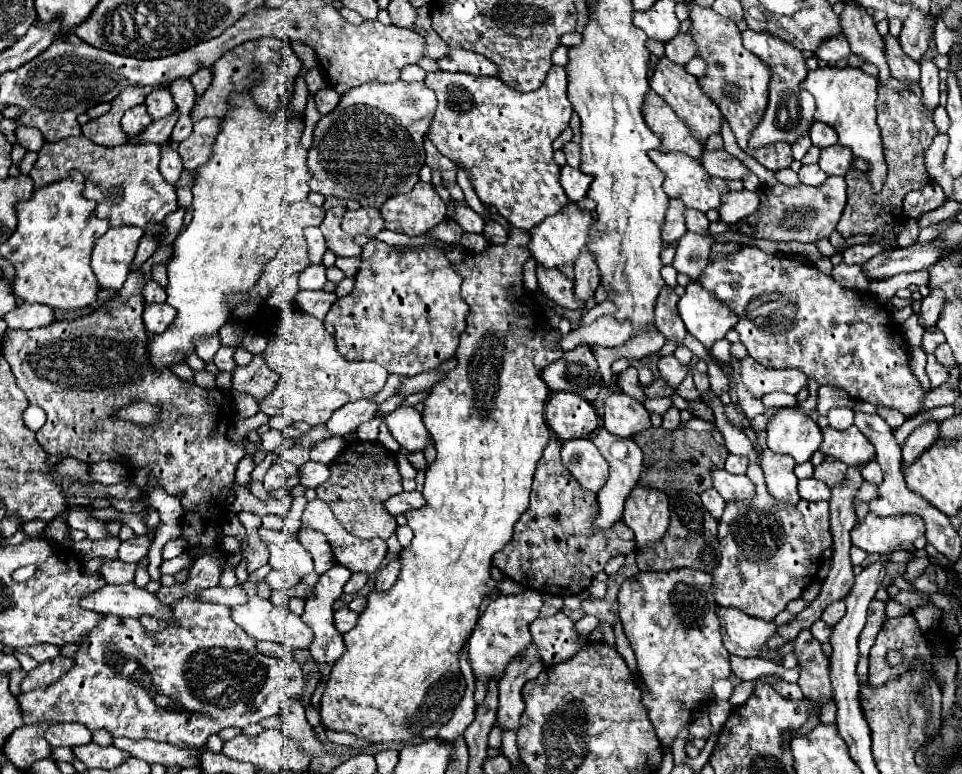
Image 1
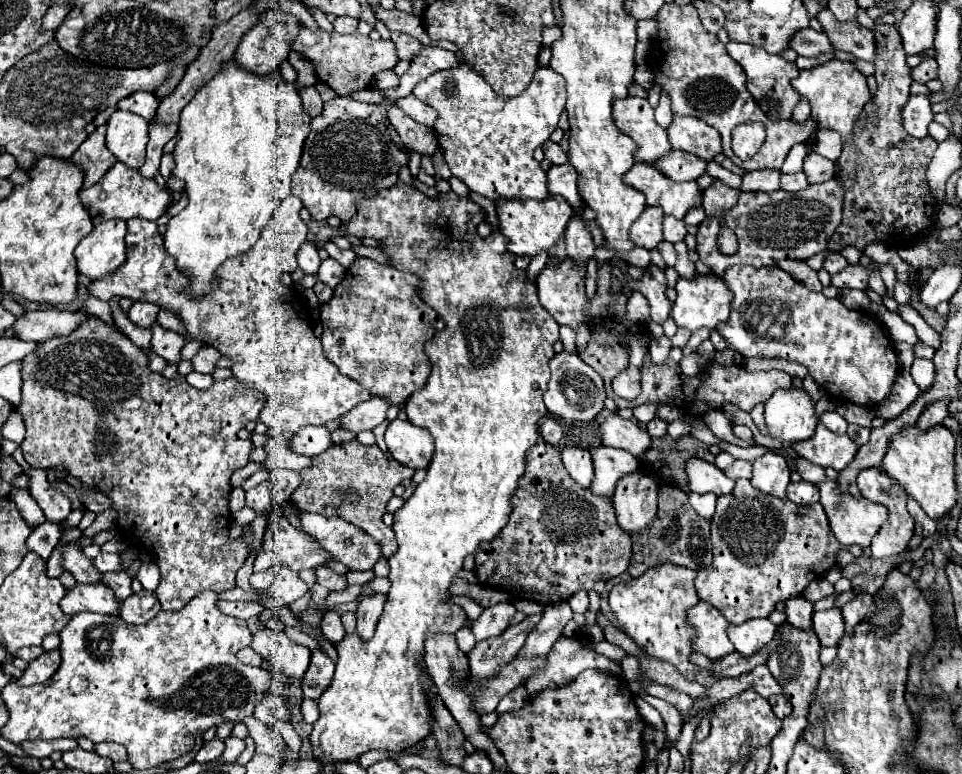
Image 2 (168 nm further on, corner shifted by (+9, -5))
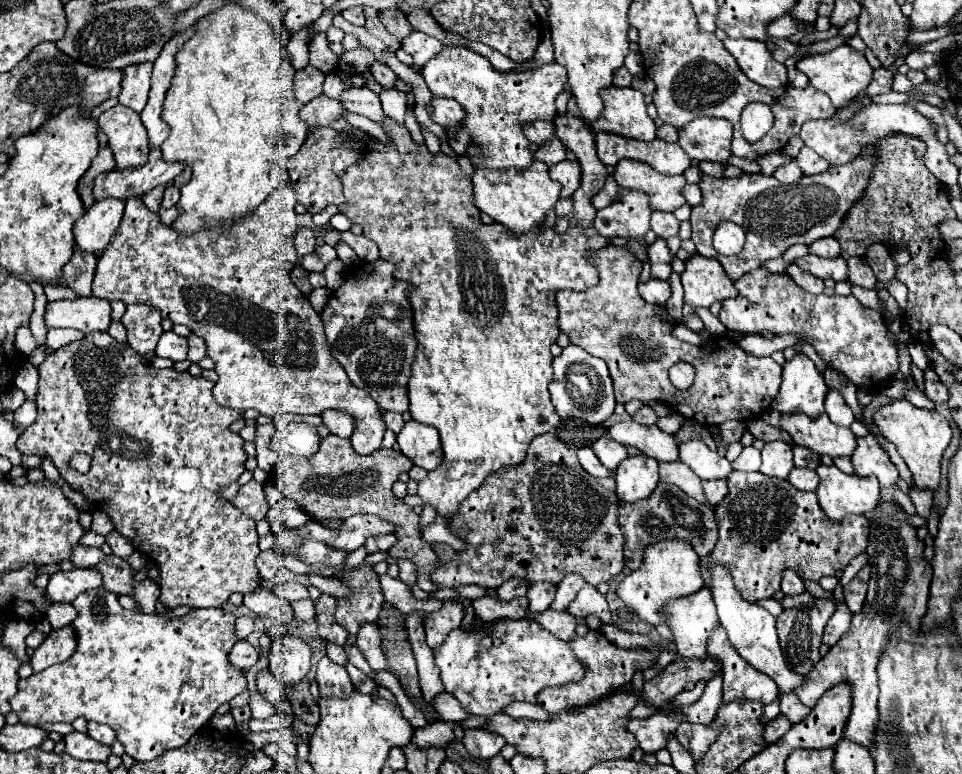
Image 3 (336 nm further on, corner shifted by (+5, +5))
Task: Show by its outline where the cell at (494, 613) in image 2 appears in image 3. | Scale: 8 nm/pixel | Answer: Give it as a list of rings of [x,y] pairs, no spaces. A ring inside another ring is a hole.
[[[517,578],[507,580],[505,584],[501,584],[497,588],[501,600],[513,600],[513,598],[519,598],[519,596],[527,596],[527,590],[529,590],[529,582],[527,580],[517,580]]]

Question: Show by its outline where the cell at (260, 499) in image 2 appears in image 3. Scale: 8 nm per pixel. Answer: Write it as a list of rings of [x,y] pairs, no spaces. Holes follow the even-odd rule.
[[[251,480],[239,488],[237,496],[233,498],[233,506],[253,520],[263,520],[269,510],[263,486],[257,484],[255,480]]]

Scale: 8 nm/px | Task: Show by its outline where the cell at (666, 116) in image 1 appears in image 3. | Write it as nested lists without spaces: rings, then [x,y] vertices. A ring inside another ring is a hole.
[[[609,86],[601,90],[601,100],[601,116],[597,122],[589,122],[593,132],[611,132],[645,142],[655,140],[655,124],[647,114],[647,106],[639,90]]]

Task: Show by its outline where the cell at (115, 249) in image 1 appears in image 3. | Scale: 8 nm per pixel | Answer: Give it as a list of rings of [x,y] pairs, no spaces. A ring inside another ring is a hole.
[[[105,198],[85,210],[85,216],[73,226],[75,242],[81,250],[99,254],[115,236],[121,222],[125,202],[117,198]]]

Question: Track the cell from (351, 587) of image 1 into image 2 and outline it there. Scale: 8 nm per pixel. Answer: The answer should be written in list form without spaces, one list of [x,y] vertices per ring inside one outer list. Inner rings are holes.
[[[367,570],[367,572],[347,572],[345,578],[347,578],[347,586],[365,586],[367,582],[373,580],[373,570]]]

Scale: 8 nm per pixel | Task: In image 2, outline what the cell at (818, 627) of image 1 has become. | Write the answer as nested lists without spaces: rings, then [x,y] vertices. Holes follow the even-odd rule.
[[[803,596],[791,598],[785,602],[785,614],[787,614],[787,622],[799,630],[809,632],[813,628],[811,624],[811,616],[813,616],[813,604],[807,602]]]

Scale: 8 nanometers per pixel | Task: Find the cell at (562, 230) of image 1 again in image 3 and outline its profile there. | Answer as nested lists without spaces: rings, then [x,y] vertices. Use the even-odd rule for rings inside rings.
[[[533,160],[533,168],[525,168],[525,172],[489,172],[489,168],[475,166],[471,182],[477,208],[489,214],[495,222],[507,226],[515,236],[531,230],[559,200],[561,184],[553,182],[547,170],[547,164],[539,160]]]

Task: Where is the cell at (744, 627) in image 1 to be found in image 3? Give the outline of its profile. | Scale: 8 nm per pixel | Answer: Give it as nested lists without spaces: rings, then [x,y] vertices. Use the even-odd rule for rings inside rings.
[[[707,588],[681,600],[671,600],[669,608],[665,608],[665,616],[669,616],[665,624],[673,632],[677,652],[683,660],[707,654],[707,638],[719,624],[717,610]]]

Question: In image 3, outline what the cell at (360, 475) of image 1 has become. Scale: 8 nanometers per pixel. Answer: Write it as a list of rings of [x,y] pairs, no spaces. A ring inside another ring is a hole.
[[[329,434],[327,438],[321,440],[319,450],[309,458],[283,456],[273,476],[283,496],[295,500],[301,506],[301,510],[305,510],[313,520],[327,522],[327,520],[347,520],[349,516],[355,514],[375,514],[395,524],[399,540],[389,554],[395,558],[409,556],[409,560],[417,564],[417,586],[425,592],[433,592],[437,588],[431,584],[429,576],[437,569],[437,554],[429,544],[421,540],[419,516],[413,512],[411,506],[407,506],[391,492],[391,486],[397,482],[399,474],[409,472],[411,466],[413,462],[397,450],[381,448],[373,454],[361,456],[353,450],[349,440]]]

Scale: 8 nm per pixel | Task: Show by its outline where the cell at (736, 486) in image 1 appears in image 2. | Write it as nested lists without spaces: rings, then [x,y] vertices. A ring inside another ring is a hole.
[[[691,458],[687,462],[687,474],[689,474],[689,488],[691,492],[713,492],[715,496],[731,494],[735,488],[735,482],[729,480],[715,464],[709,464],[699,458]]]

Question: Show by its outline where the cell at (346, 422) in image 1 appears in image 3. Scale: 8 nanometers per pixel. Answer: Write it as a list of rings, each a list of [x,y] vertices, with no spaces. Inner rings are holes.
[[[287,424],[277,428],[271,436],[271,450],[277,454],[295,454],[295,456],[313,456],[317,452],[321,438],[315,426],[309,424]]]

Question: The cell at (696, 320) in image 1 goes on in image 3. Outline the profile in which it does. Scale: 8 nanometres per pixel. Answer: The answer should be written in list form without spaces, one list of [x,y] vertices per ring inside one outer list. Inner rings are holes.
[[[693,254],[689,260],[685,260],[681,282],[685,288],[685,302],[689,302],[693,308],[709,308],[713,302],[737,298],[737,288],[733,280],[729,280],[723,266],[715,258]]]

